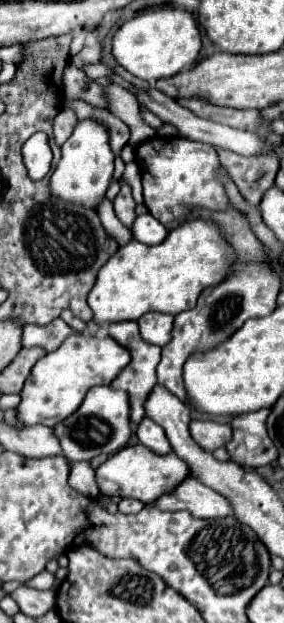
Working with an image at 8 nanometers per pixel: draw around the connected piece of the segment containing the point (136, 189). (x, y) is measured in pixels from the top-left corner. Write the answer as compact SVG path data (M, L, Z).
M136 162L126 164L122 178L131 186L132 196L137 204L143 203L143 188L139 166Z

